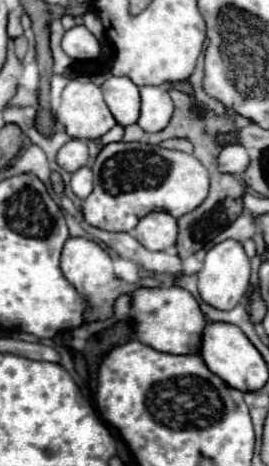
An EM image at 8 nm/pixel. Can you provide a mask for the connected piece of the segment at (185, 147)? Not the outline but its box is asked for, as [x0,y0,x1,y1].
[159,139,193,153]

